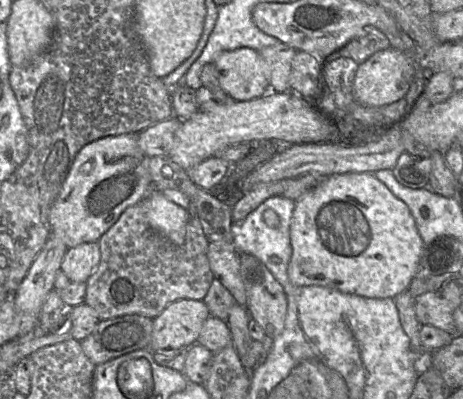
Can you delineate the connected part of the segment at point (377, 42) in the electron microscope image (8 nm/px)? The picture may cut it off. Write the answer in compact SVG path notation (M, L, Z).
M367 26L360 37L350 40L339 52L339 57L353 59L358 65L376 52L390 48L388 35L373 26Z

